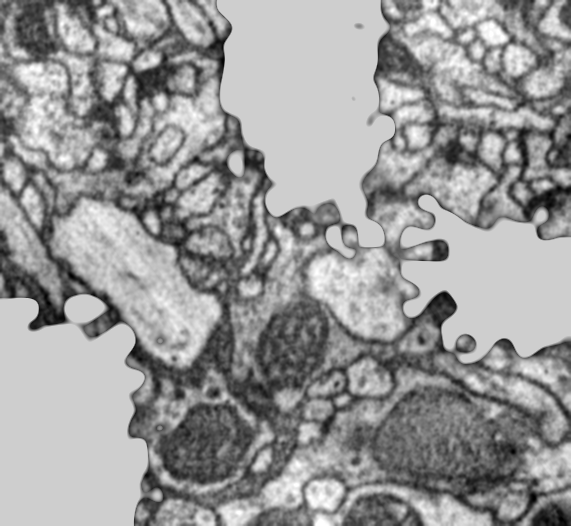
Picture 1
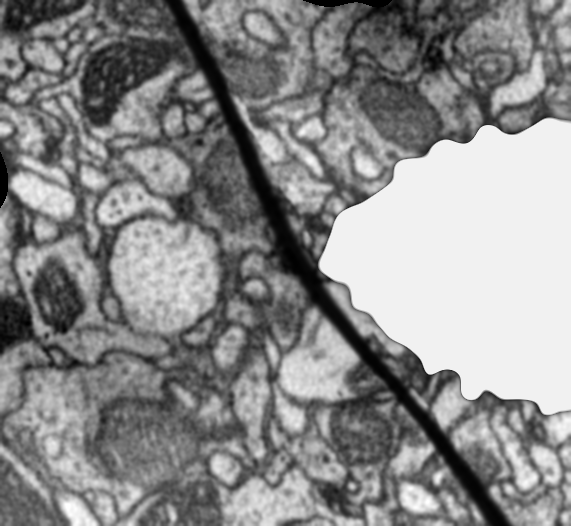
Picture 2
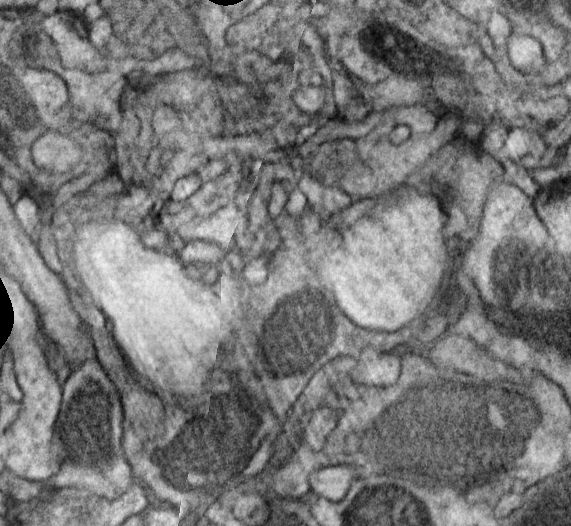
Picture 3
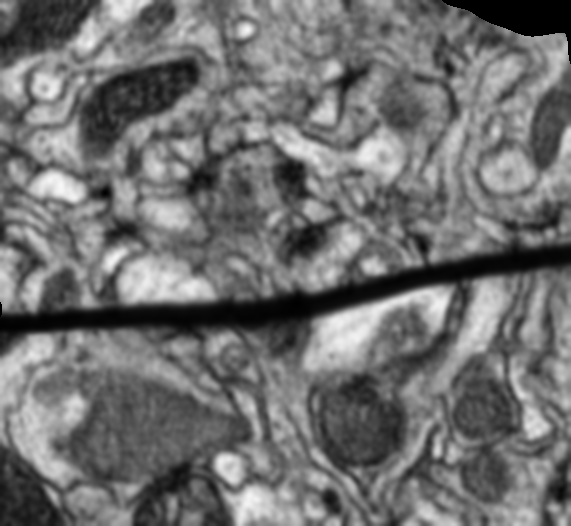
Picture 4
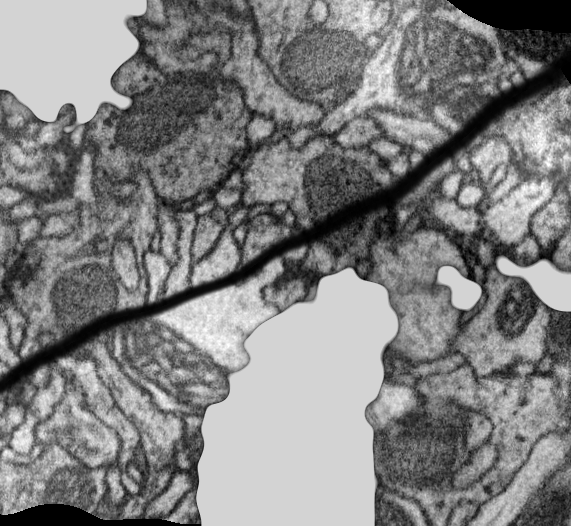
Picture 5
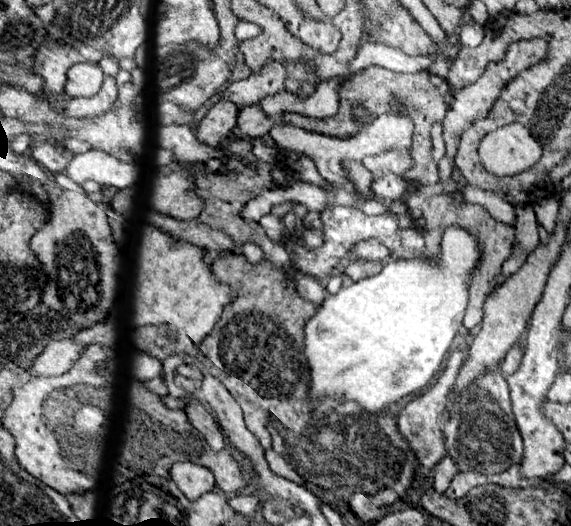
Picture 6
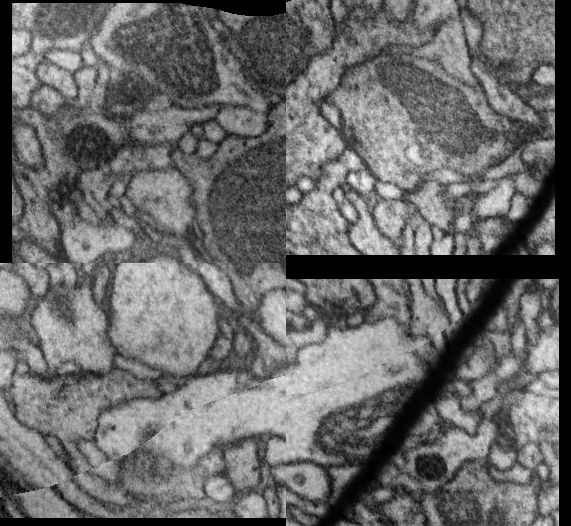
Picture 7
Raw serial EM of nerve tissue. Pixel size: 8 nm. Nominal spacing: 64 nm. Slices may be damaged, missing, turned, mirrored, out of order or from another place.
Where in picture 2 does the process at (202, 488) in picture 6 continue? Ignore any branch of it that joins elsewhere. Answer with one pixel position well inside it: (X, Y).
(227, 471)

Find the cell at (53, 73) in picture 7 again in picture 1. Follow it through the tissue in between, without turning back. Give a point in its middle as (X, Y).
(518, 60)

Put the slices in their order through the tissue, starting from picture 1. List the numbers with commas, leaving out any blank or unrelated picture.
1, 3, 6, 4, 2, 5, 7

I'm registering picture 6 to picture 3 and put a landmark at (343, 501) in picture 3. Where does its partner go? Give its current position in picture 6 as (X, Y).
(186, 499)

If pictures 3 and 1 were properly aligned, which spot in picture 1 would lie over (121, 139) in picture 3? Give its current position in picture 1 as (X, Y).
(124, 128)

